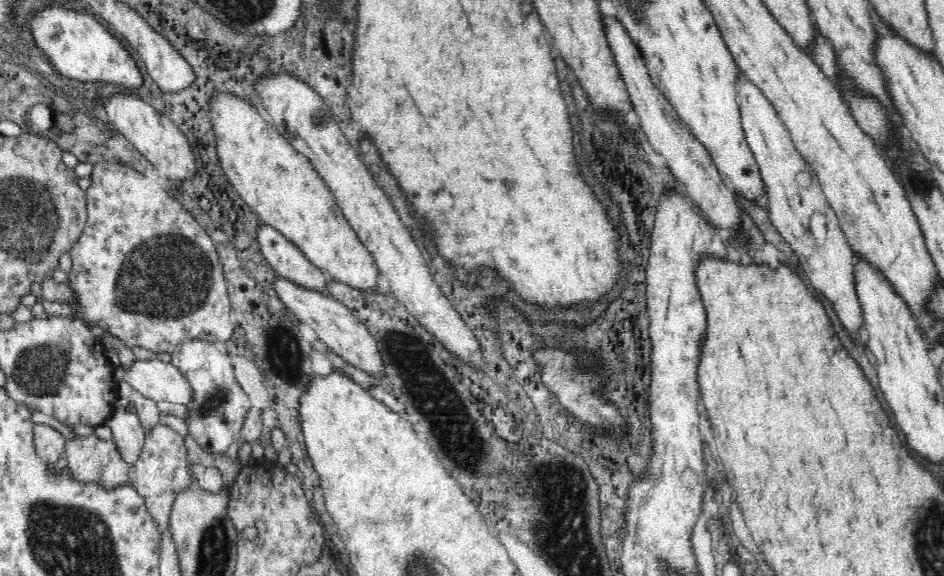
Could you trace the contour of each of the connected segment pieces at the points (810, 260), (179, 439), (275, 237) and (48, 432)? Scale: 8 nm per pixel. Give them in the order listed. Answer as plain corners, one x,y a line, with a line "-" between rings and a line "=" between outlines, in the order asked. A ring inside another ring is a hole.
742,72
737,74
737,103
747,145
758,163
765,184
765,205
772,224
798,257
804,276
810,282
809,286
816,288
834,304
840,322
846,326
852,338
858,338
858,328
864,326
864,318
855,291
855,255
847,243
837,214
826,200
818,177
794,146
774,105
=
158,423
145,429
145,444
143,445
139,460
132,470
132,483
138,494
146,503
148,512
153,516
158,530
163,533
168,528
171,508
179,492
195,486
194,477
190,473
188,452
185,438
168,425
=
262,222
258,225
258,244
261,253
266,257
266,260
271,264
278,276
311,291
326,293
326,274
322,272
322,269
318,269
318,267
310,263
310,260
306,259
306,255
302,254
302,251
298,250
298,247
294,246
294,243
284,237
282,233
=
39,423
35,424
33,435
37,456
48,465
52,466
65,455
65,437
58,430

